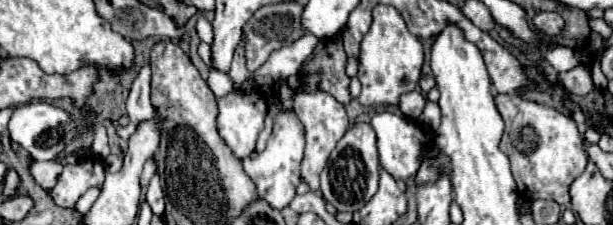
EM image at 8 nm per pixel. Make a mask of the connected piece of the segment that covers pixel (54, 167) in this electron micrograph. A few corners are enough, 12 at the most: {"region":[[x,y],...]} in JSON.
{"region":[[33,161],[33,179],[45,191],[55,187],[63,167]]}

